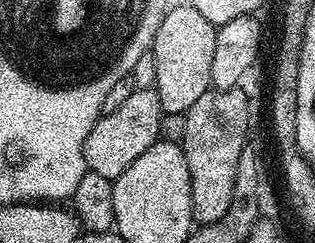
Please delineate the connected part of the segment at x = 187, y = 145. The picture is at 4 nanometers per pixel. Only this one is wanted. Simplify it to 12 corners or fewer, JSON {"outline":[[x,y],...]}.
{"outline":[[242,88],[185,114],[191,219],[217,223],[247,141]]}

